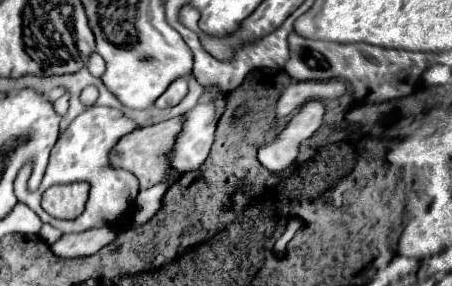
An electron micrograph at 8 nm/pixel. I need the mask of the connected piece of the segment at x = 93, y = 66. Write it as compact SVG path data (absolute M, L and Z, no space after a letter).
M96 51L90 55L90 59L88 59L88 71L94 75L94 77L102 77L102 73L104 73L104 67L106 63L104 63L104 59L102 59L102 55L98 55Z

